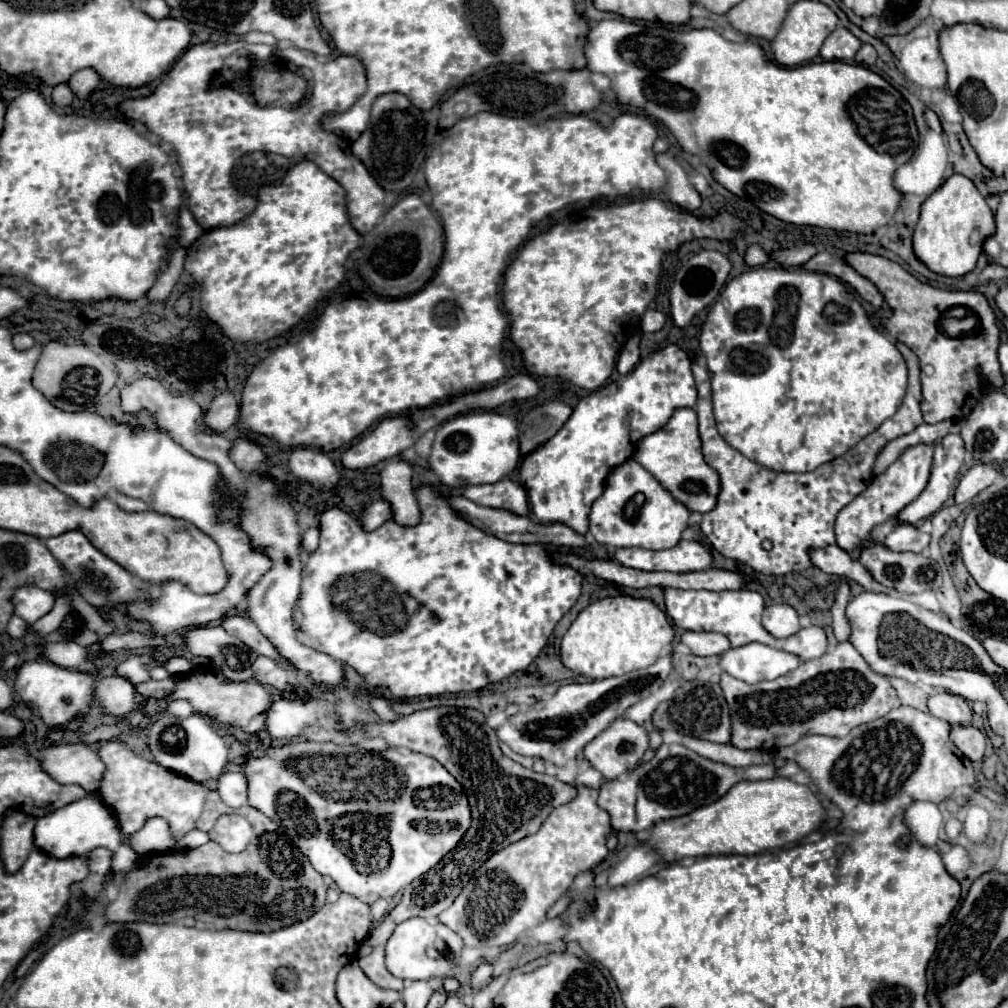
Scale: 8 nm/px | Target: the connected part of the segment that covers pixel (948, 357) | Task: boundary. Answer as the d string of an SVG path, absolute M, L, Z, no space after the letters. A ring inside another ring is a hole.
M852 253L846 257L846 263L850 263L860 275L870 279L878 291L884 295L886 303L892 307L894 315L890 317L890 335L908 345L920 359L922 367L922 415L926 423L938 423L938 421L964 421L966 415L974 409L978 401L978 389L980 381L988 383L994 389L1002 387L1002 373L998 363L998 345L1000 345L1000 331L996 327L996 317L992 307L988 305L986 297L974 291L942 291L928 283L920 283L914 275L910 275L906 269L902 269L898 263L892 263L890 259L870 255L870 253Z

